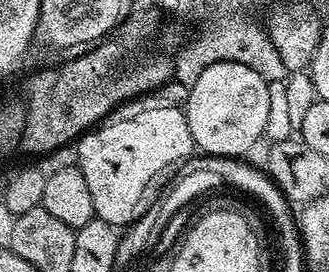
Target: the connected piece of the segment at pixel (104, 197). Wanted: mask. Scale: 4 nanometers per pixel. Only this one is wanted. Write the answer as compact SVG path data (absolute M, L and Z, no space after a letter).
M179 107L148 108L125 120L107 124L85 132L75 141L75 163L90 189L90 198L96 211L95 219L117 226L128 226L137 219L144 191L151 186L152 180L158 179L171 164L184 159L187 161L193 155L192 135Z

